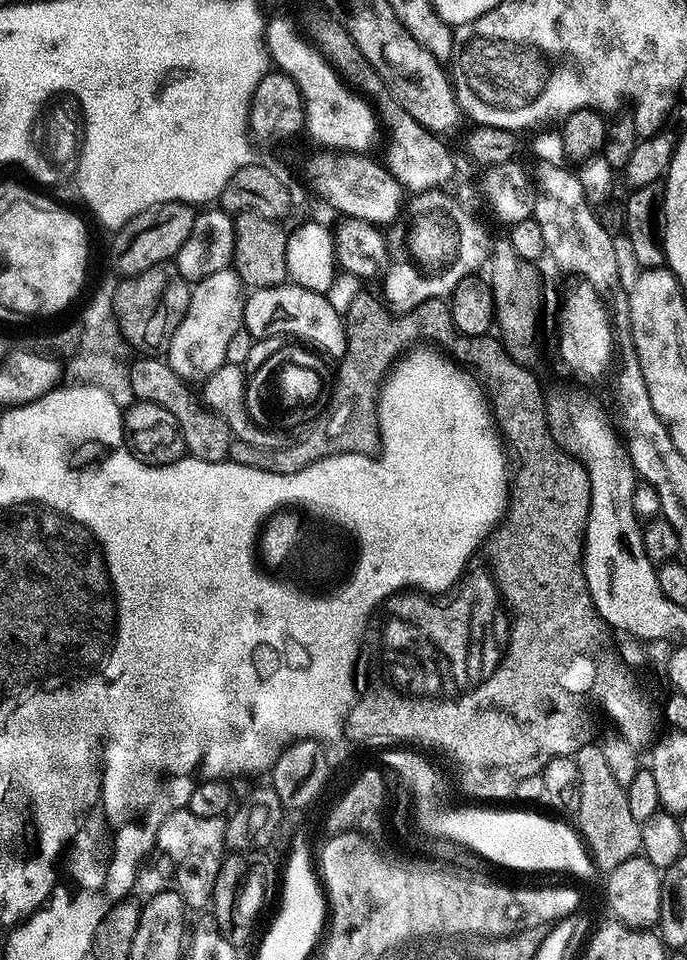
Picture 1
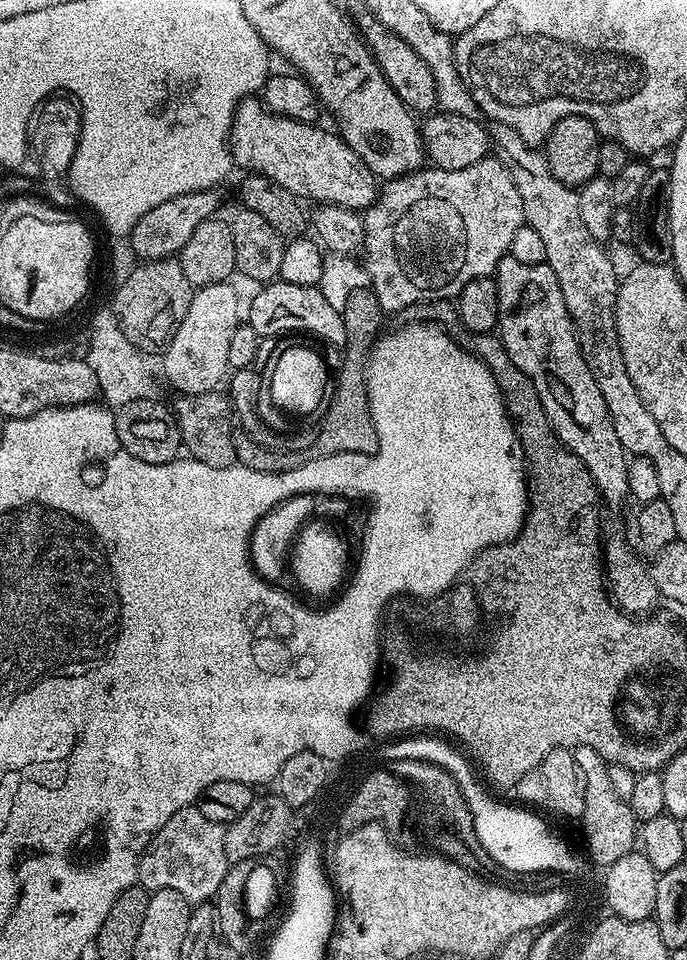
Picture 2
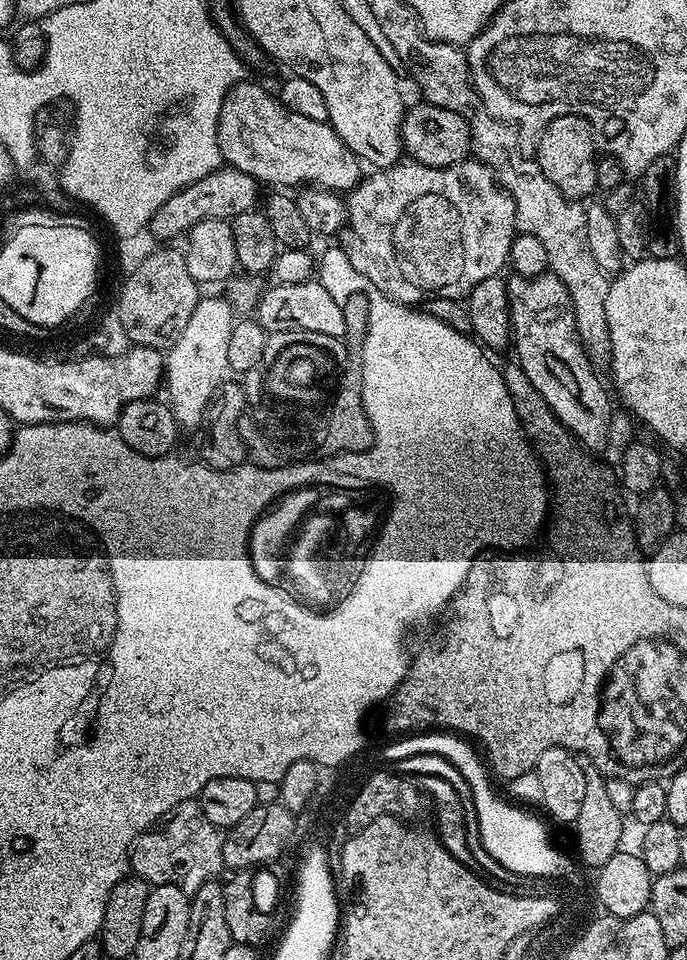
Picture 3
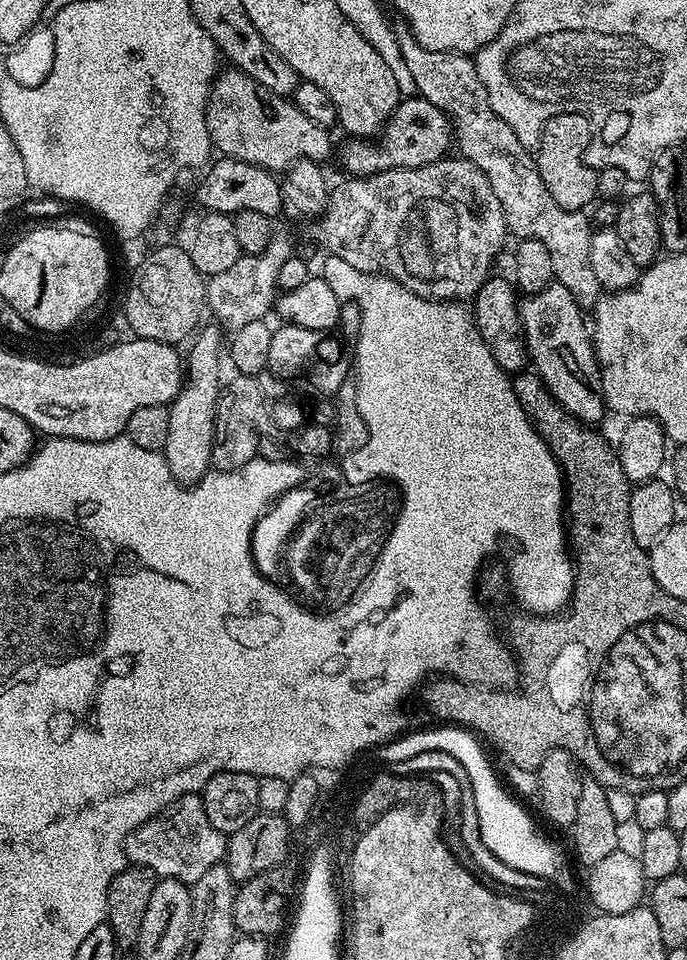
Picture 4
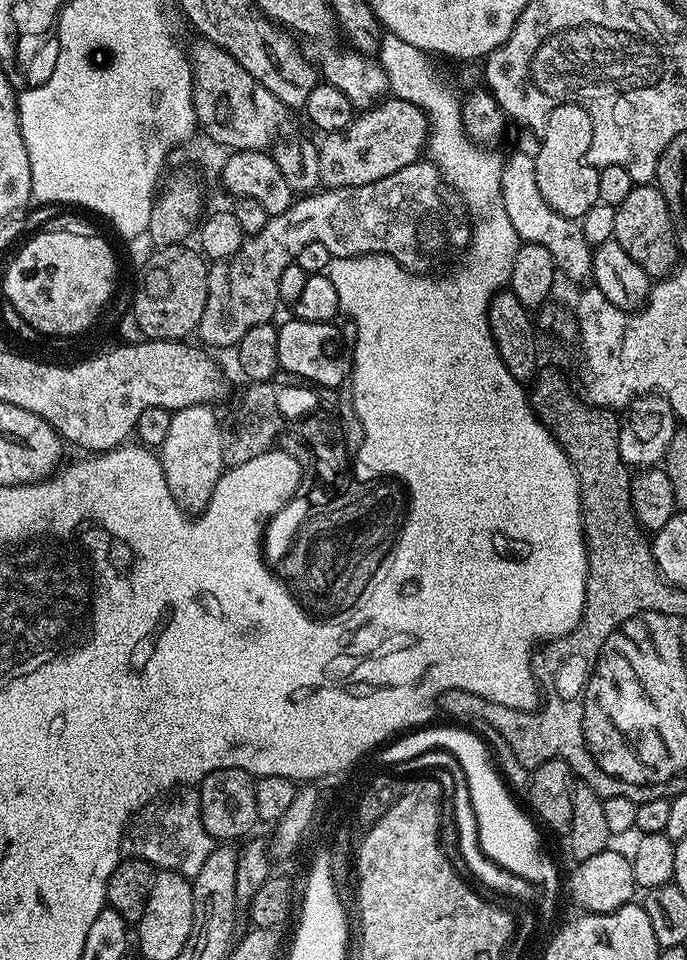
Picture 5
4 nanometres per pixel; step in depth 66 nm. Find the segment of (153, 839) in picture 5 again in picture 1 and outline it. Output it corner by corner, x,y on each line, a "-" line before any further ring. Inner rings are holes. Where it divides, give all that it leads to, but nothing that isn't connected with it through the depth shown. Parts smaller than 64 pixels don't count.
180,808
169,812
166,822
156,835
156,847
150,859
136,873
137,893
147,898
154,894
173,892
184,899
189,909
207,909
214,894
214,878
218,878
218,870
226,855
224,835
227,826
225,817
206,818

